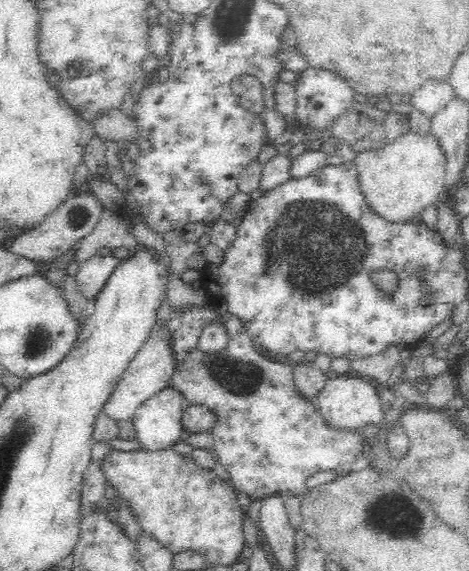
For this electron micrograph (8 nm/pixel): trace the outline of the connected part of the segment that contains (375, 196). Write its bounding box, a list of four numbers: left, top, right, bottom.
[354,128,446,220]

